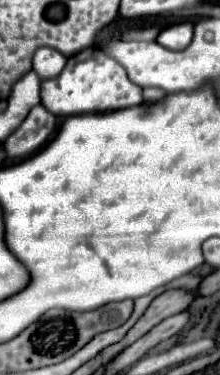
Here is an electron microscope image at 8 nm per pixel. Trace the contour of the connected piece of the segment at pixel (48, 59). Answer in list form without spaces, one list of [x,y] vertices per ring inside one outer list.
[[[39,48],[33,56],[33,70],[39,74],[41,80],[49,80],[59,76],[59,72],[65,68],[67,58],[51,48]]]

